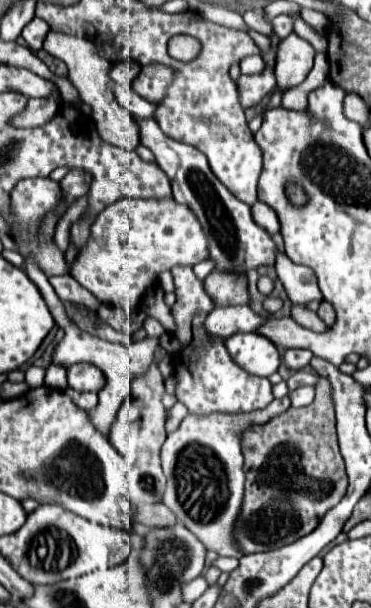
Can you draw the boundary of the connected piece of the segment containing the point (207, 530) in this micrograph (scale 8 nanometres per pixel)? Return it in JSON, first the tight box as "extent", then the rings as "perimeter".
{"extent":[160,396,290,556],"perimeter":[[[284,396],[252,414],[188,414],[180,426],[168,434],[160,452],[162,468],[168,476],[164,504],[176,514],[180,524],[200,538],[208,550],[216,550],[220,556],[242,556],[232,534],[244,498],[244,458],[240,450],[240,434],[246,426],[264,424],[272,416],[282,414],[288,406],[290,396]]]}

